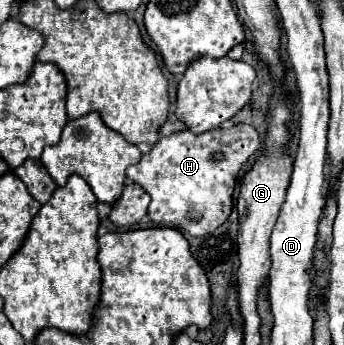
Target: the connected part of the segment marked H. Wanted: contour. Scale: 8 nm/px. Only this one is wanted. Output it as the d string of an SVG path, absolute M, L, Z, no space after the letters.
M233 125L231 129L213 129L201 135L183 129L171 133L169 137L159 137L159 141L151 147L151 151L145 153L137 165L131 165L127 169L127 179L137 183L151 195L151 205L147 209L147 215L151 217L153 223L175 227L193 237L201 237L215 231L229 217L239 171L259 147L261 147L259 133L251 125Z

